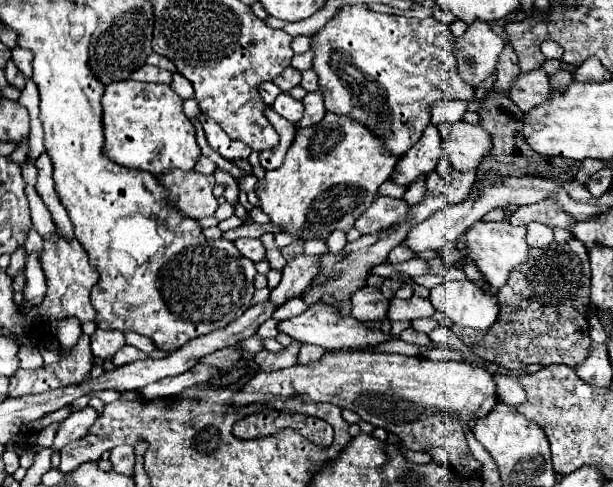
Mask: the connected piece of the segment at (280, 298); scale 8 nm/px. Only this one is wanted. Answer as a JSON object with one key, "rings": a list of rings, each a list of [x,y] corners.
{"rings":[[[296,255],[282,269],[282,281],[276,289],[272,289],[272,303],[284,305],[288,299],[302,295],[304,287],[308,287],[310,279],[320,271],[320,257],[314,255]]]}

